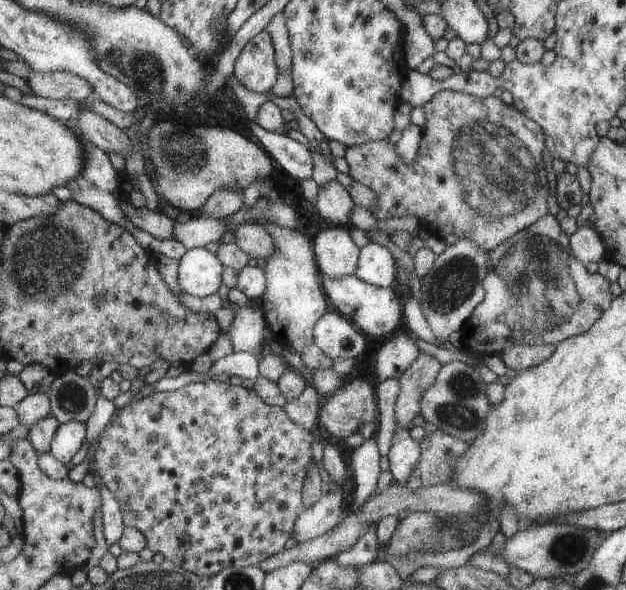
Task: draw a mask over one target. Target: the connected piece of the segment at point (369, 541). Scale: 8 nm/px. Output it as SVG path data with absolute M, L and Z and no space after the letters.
M372 524L356 544L336 556L336 561L340 566L364 566L372 563L380 551L382 543L377 538L377 524Z

